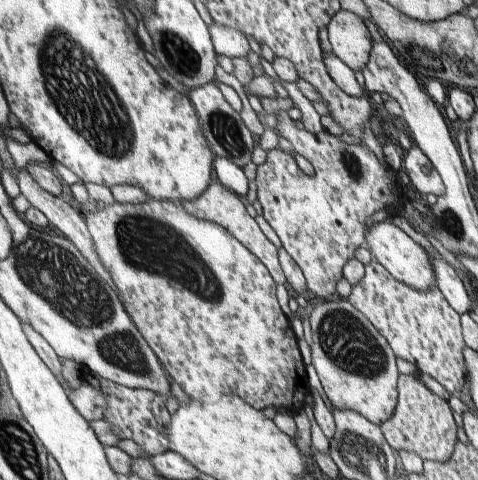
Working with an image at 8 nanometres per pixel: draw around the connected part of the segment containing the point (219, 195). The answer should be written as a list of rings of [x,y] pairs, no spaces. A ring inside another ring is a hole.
[[[214,181],[197,199],[183,201],[181,206],[186,212],[193,214],[195,217],[222,225],[225,229],[229,229],[250,252],[254,253],[254,256],[258,257],[258,260],[265,263],[266,268],[269,269],[278,284],[286,284],[288,282],[285,271],[281,267],[279,248],[276,248],[264,236],[264,232],[260,230],[260,226],[256,224],[256,220],[246,212],[246,206],[240,200],[240,195],[238,193],[234,194],[233,189],[226,188],[219,181]]]

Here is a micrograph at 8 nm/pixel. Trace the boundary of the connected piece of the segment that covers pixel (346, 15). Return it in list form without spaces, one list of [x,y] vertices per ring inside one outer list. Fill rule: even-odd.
[[[342,9],[332,15],[326,30],[334,54],[356,74],[362,71],[368,64],[373,40],[364,19]]]

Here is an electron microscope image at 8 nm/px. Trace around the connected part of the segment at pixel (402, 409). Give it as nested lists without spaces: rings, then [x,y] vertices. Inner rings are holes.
[[[400,374],[397,384],[399,397],[394,414],[388,420],[381,422],[380,428],[389,445],[398,450],[412,451],[423,460],[446,462],[455,444],[458,442],[457,426],[452,415],[452,409],[447,400],[442,400],[431,390],[428,390],[415,376]]]

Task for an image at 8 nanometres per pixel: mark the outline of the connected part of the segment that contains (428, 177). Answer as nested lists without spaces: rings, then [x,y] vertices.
[[[414,144],[409,151],[402,152],[402,164],[412,182],[411,187],[419,192],[420,197],[434,194],[438,198],[444,194],[442,177],[418,145]]]

